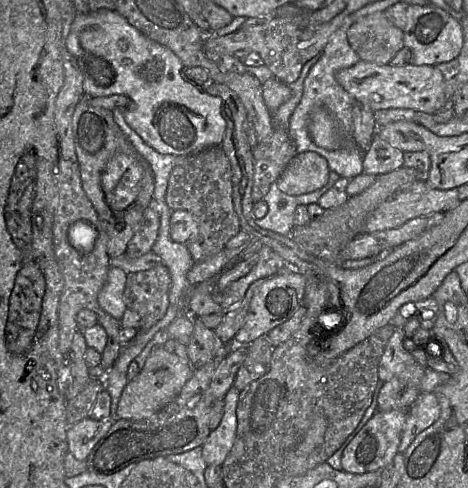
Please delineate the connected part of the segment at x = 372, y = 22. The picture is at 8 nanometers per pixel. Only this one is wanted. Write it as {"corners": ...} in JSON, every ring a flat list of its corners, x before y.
{"corners":[[376,12,358,18,347,29,347,40,361,60,377,64,389,64,404,46,403,30,396,27,384,12]]}

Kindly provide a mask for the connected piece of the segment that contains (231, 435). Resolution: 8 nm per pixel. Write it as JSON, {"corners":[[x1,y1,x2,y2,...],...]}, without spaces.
{"corners":[[233,386,224,397,223,415,216,429,210,432,203,443,202,457,207,465,220,466,229,454,236,436,236,408,240,391]]}

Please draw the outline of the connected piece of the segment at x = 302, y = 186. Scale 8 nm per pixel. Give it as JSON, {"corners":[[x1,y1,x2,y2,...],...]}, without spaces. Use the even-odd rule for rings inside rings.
{"corners":[[314,152,298,153,277,180,278,189,290,196,321,189,328,181,327,160]]}

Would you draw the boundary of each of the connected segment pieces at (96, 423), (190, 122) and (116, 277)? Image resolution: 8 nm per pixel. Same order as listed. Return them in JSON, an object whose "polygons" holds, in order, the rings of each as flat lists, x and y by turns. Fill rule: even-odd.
{"polygons":[[[86,417,70,425,67,430,68,452,76,459,85,461,112,424,112,419,95,420]],[[101,9,77,13,70,26,66,47,77,60,83,74,84,94,89,98,113,94,128,96,130,104,123,109,125,121,157,152,187,156,221,145,226,131,226,121,221,113,221,99,206,92,207,84,190,80,181,60,169,48,142,34,116,10]],[[110,267,106,282,98,294,100,308,118,321,127,309,123,300,126,277,127,273,121,268]]]}

